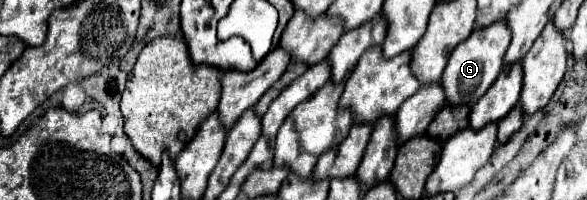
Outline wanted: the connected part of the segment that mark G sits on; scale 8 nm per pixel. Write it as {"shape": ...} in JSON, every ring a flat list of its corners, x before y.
{"shape":[[498,19,498,23,494,21,488,27,478,27,452,51,442,73,442,85,446,91,446,101,450,105,474,105,480,95,486,93,488,87,496,81,498,73,502,71,502,55,510,45,510,29,506,25,506,19]]}

